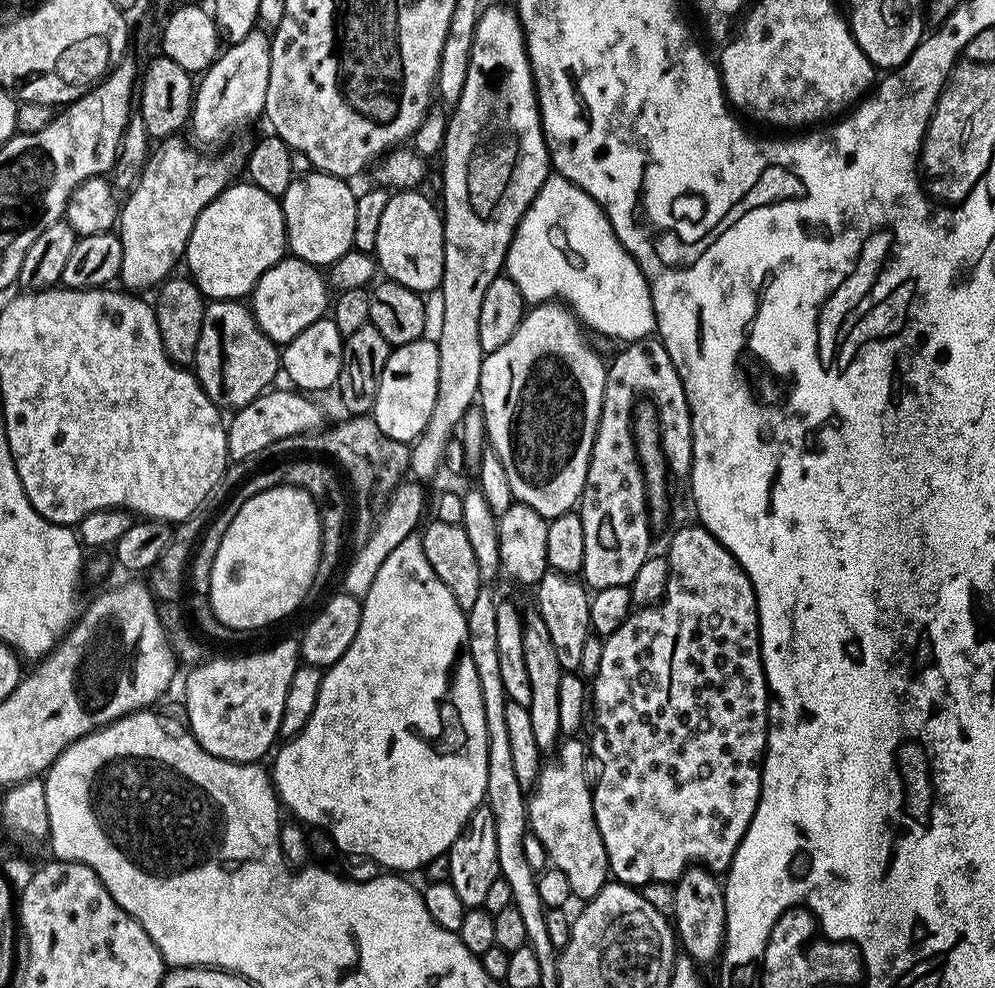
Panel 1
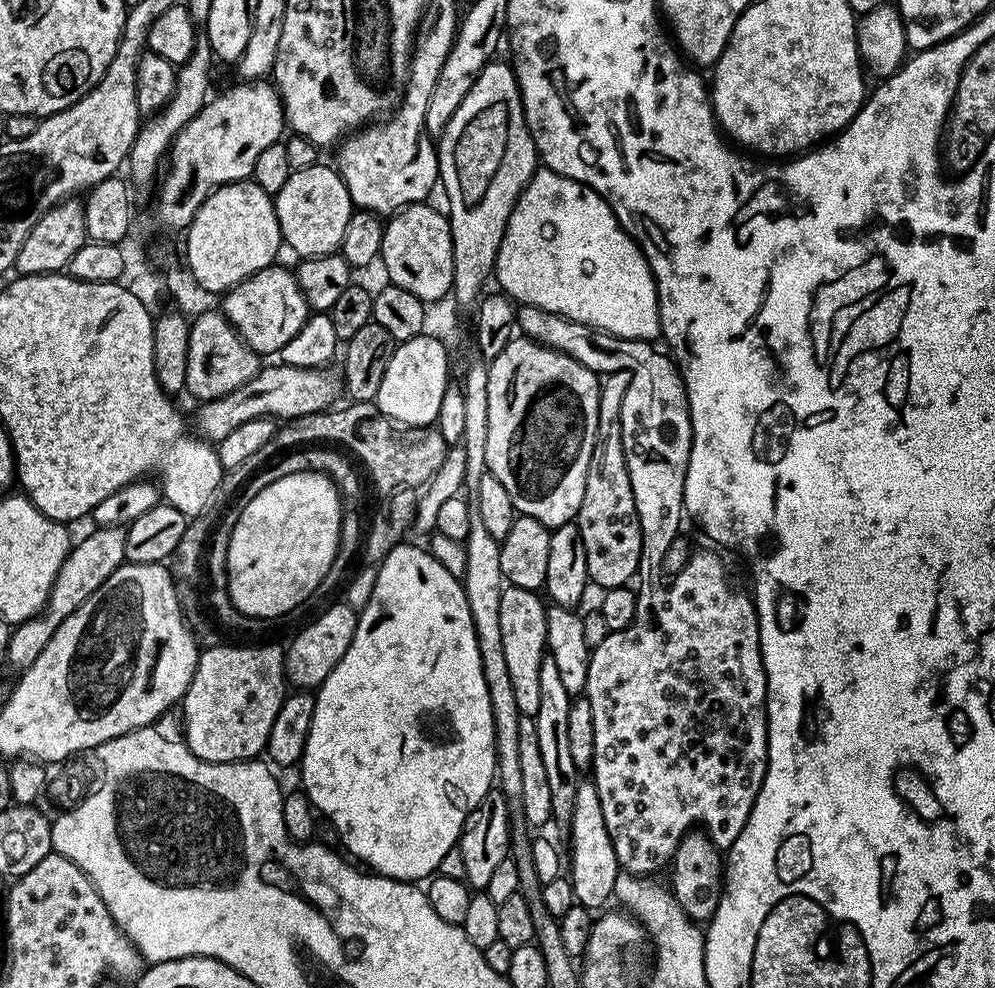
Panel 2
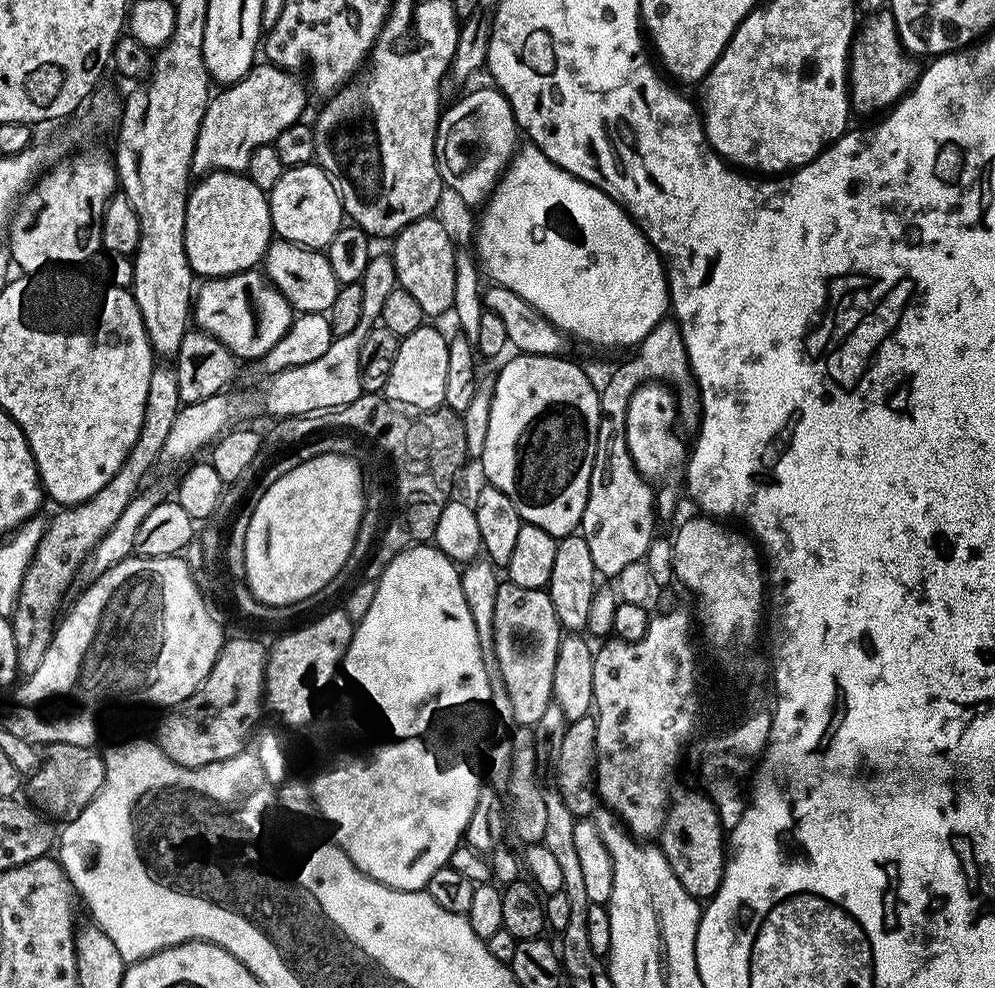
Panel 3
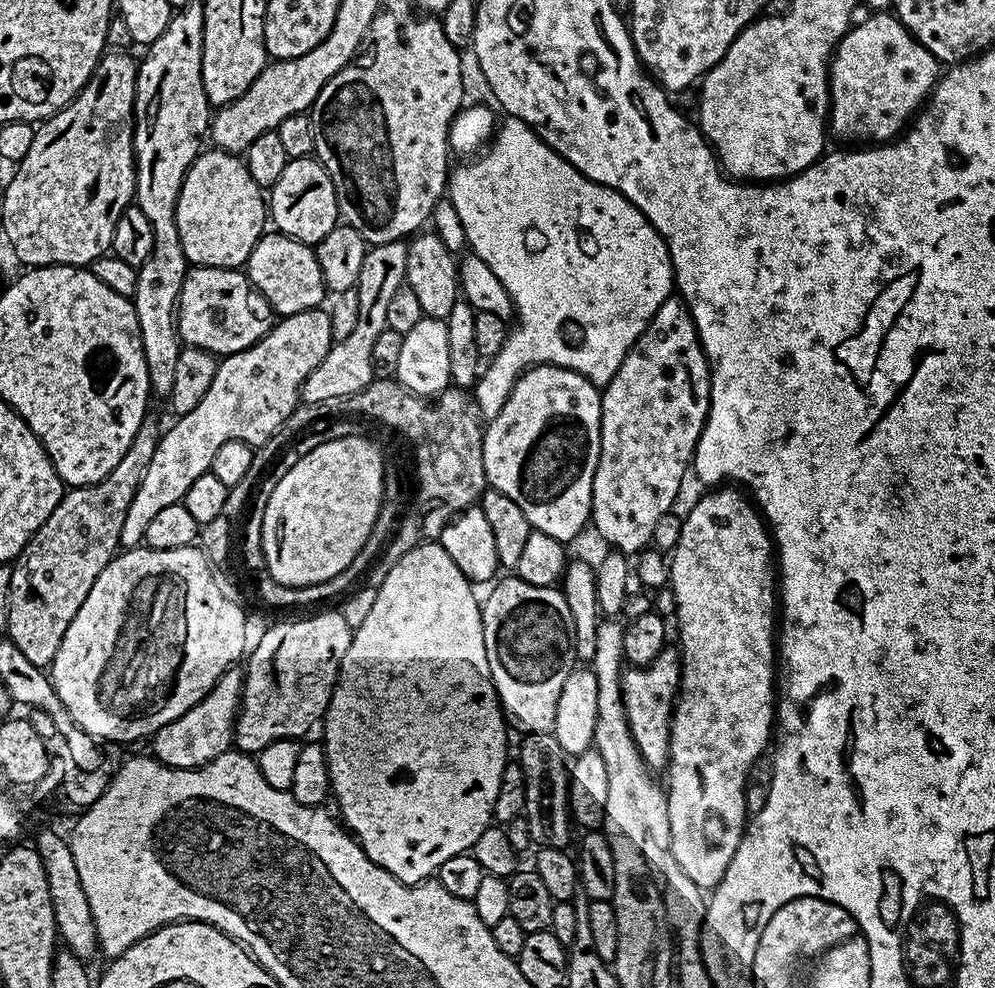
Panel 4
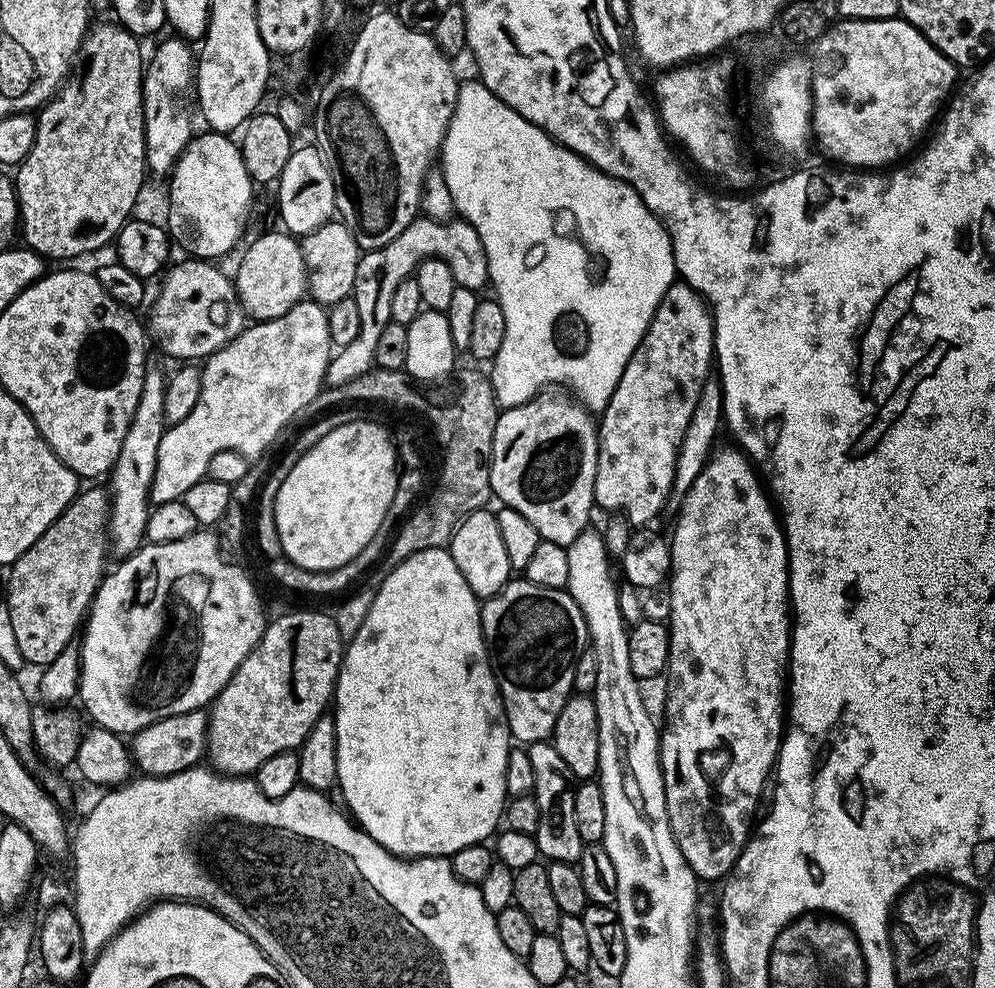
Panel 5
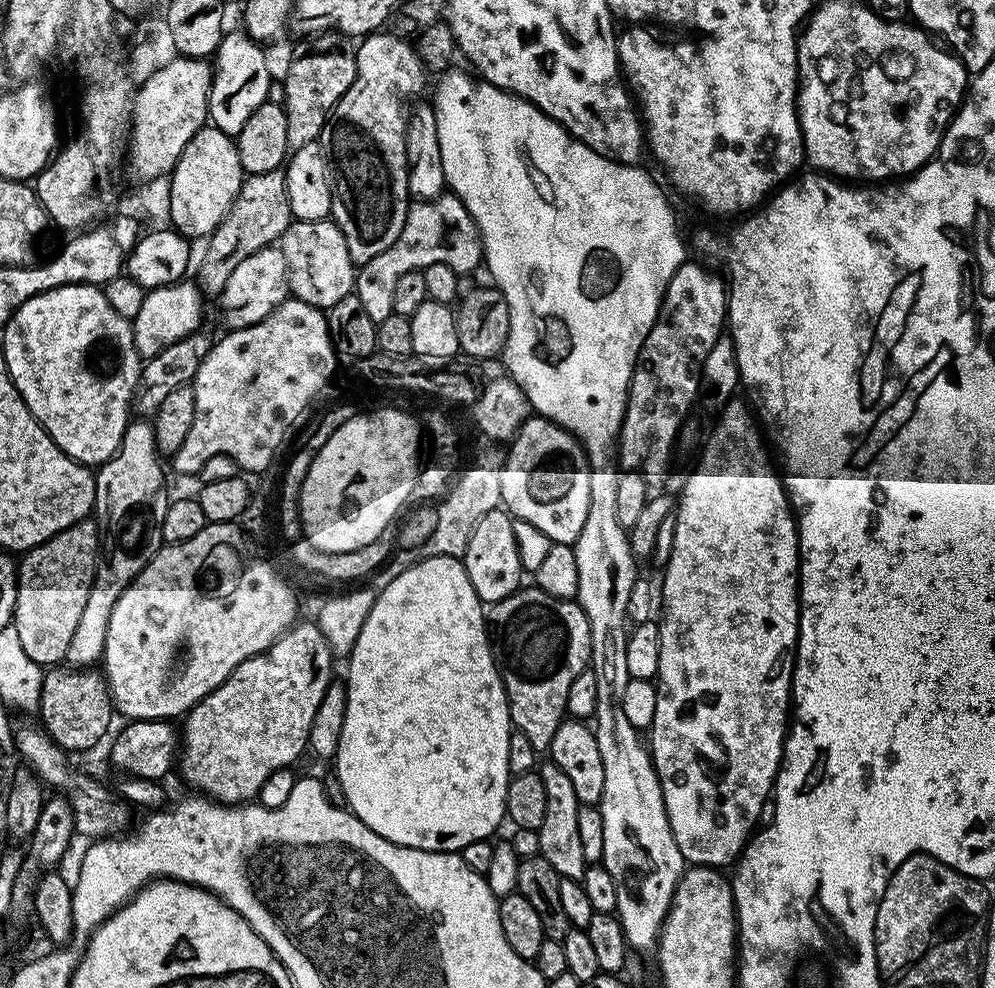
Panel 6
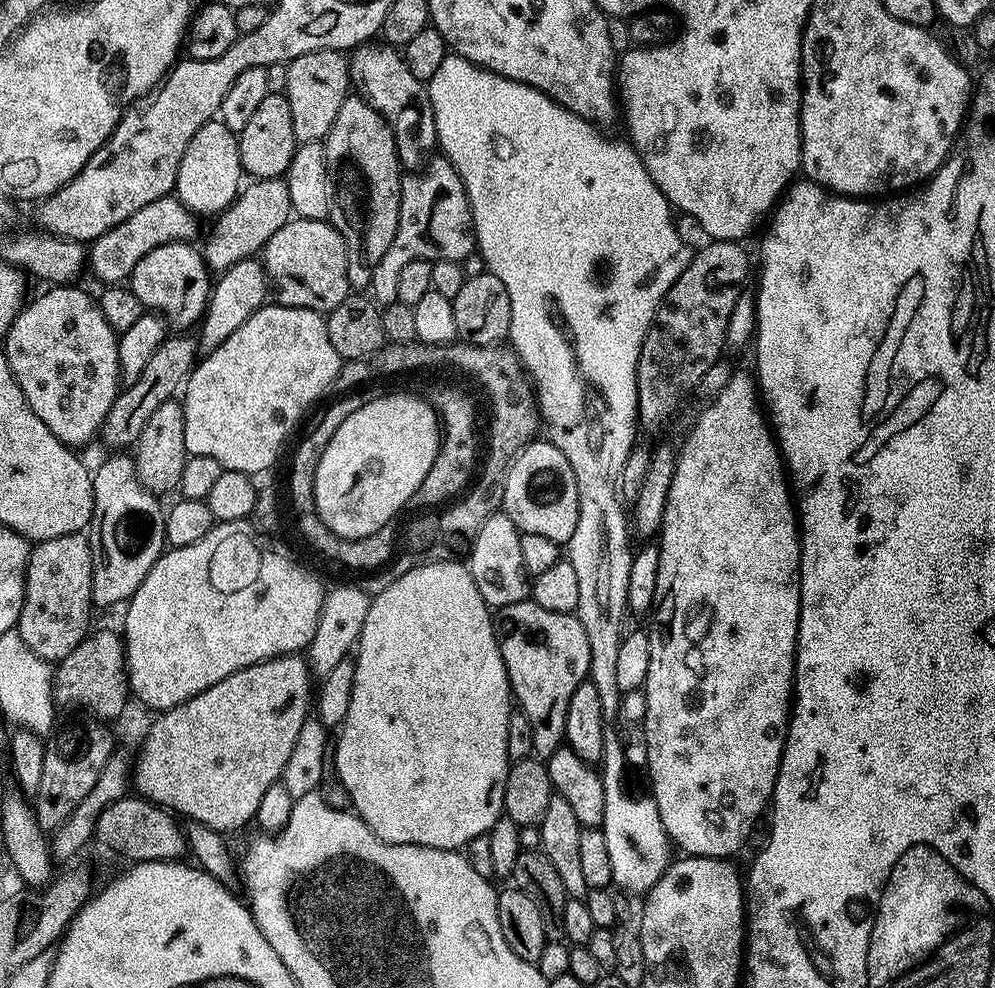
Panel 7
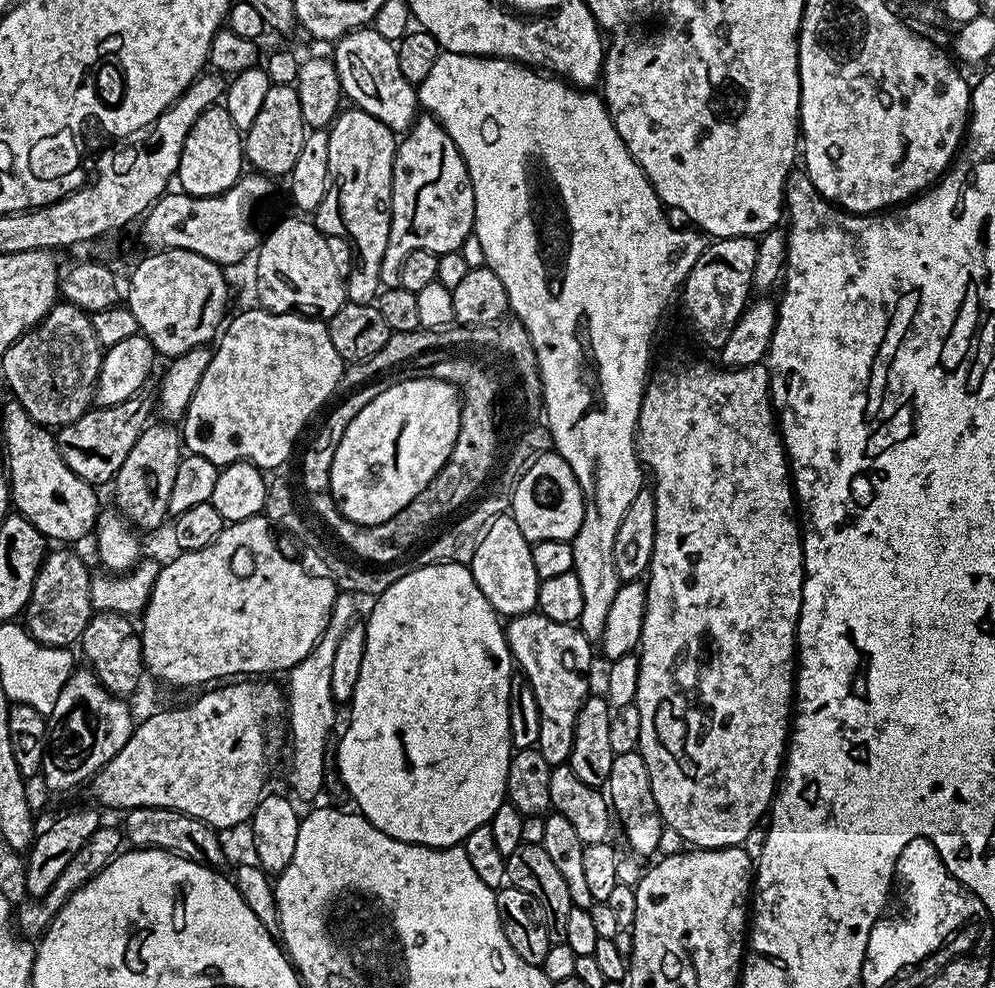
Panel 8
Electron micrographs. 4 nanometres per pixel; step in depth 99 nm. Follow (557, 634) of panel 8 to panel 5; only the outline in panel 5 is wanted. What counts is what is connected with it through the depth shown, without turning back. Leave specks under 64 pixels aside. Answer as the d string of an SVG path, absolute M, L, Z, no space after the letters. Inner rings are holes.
M513 578L508 581L508 585L501 592L487 597L483 601L480 609L480 630L484 634L484 646L488 650L488 663L492 666L492 673L494 674L496 685L500 691L500 697L504 703L504 713L508 719L508 730L511 739L520 746L547 741L551 737L554 726L558 722L558 714L562 714L562 710L566 706L569 696L573 695L574 689L572 683L574 682L576 658L581 652L585 651L586 645L589 643L588 627L586 626L584 615L578 606L578 602L574 602L571 594L563 588L547 588L546 586L538 586L534 582L527 580L527 578Z

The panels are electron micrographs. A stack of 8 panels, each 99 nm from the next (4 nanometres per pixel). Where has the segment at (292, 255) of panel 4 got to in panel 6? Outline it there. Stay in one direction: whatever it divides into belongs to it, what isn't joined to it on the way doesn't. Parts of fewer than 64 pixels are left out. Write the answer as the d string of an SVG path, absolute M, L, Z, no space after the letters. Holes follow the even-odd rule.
M276 246L260 249L239 262L220 294L218 305L224 311L223 327L231 330L254 326L270 315L283 300L289 299L289 296L288 267L284 253Z

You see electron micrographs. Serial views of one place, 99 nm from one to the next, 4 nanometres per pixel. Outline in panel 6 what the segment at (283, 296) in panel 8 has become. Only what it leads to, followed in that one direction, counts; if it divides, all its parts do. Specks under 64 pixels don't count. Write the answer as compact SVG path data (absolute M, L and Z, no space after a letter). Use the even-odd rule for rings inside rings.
M293 219L278 241L288 267L288 291L293 297L310 306L327 310L334 302L353 295L356 287L357 265L352 263L346 238L331 219Z

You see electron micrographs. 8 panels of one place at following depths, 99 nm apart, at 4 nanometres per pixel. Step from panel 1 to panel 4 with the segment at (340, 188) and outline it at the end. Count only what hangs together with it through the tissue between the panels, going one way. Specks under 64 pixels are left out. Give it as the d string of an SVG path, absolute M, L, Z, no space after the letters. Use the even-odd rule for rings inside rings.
M303 156L301 160L288 161L286 170L282 170L282 178L278 178L278 182L270 189L270 220L276 223L273 224L275 231L313 246L336 228L340 211L334 182L319 160Z

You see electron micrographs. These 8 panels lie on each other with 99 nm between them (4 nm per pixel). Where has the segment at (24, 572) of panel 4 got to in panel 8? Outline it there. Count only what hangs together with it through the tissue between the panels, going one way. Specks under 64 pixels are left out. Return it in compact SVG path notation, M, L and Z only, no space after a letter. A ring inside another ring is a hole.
M56 546L53 548L56 549L53 552L51 549L44 557L38 578L34 582L34 590L28 599L26 627L30 635L38 642L55 648L67 648L79 641L80 635L84 633L86 626L92 621L94 609L90 598L90 586L92 585L93 573L91 571L88 572L83 558L78 553L71 552L68 549L71 547Z

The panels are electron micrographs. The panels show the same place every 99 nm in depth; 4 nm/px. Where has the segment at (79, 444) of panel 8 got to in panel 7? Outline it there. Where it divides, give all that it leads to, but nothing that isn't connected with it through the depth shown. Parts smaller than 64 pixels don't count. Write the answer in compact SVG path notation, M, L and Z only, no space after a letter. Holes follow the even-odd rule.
M192 334L172 335L160 343L158 350L154 350L150 362L146 362L146 370L142 370L142 374L138 374L136 381L116 393L102 429L102 440L104 436L105 442L112 447L112 450L127 449L124 448L127 444L128 447L135 445L136 439L142 434L142 426L146 426L150 414L154 414L154 410L158 410L158 406L162 406L162 402L173 399L177 395L182 382L187 381L188 373L197 363L197 337Z

